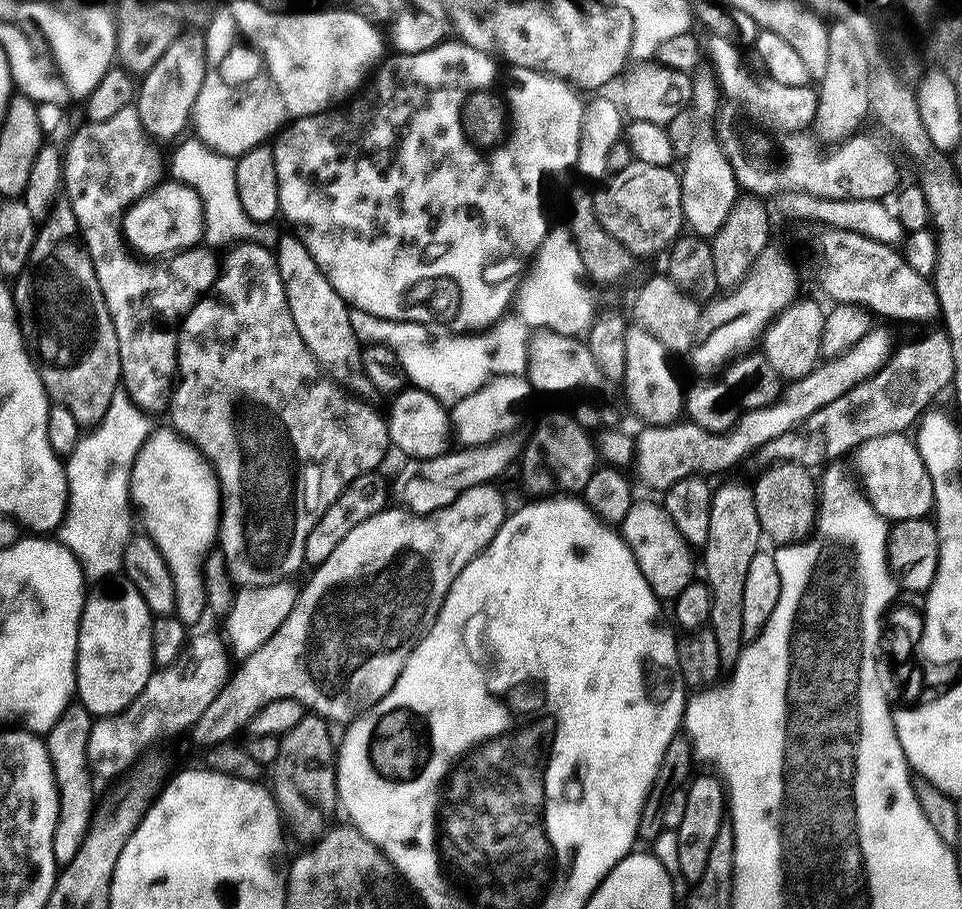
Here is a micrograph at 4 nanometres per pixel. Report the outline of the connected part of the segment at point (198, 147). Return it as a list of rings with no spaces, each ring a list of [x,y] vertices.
[[[198,138],[191,139],[181,139],[172,160],[170,156],[171,175],[180,183],[195,189],[203,200],[206,236],[209,241],[218,239],[220,235],[228,236],[231,232],[238,236],[242,232],[243,219],[240,217],[239,203],[236,199],[236,160],[214,151]]]

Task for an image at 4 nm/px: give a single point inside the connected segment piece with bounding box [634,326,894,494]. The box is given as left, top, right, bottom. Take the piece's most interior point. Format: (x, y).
(663, 455)

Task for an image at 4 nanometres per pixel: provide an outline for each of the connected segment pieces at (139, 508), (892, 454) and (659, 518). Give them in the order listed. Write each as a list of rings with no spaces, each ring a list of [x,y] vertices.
[[[171,426],[160,428],[157,432],[156,429],[149,431],[148,440],[141,445],[132,464],[130,500],[138,513],[139,523],[140,520],[144,523],[143,531],[158,546],[172,575],[172,586],[176,595],[175,615],[188,626],[192,626],[206,612],[206,557],[213,551],[211,548],[217,543],[222,527],[220,492],[222,493],[222,485],[215,467],[194,443],[189,442]]]
[[[905,433],[868,439],[855,449],[853,456],[864,498],[885,521],[919,520],[931,513],[935,507],[933,482],[915,443]]]
[[[644,500],[633,503],[632,508],[626,514],[622,525],[622,535],[624,541],[628,543],[628,549],[634,554],[636,565],[642,570],[642,574],[646,578],[646,582],[652,587],[652,592],[664,602],[675,601],[677,596],[682,594],[682,590],[686,590],[688,584],[693,583],[692,576],[692,553],[693,549],[684,540],[682,534],[679,533],[678,527],[668,517],[667,510],[659,503],[651,504],[650,501]]]

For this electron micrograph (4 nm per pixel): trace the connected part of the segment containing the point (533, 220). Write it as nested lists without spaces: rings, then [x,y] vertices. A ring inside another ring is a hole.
[[[445,42],[426,52],[401,52],[390,56],[381,59],[367,81],[368,89],[366,84],[363,91],[352,98],[357,100],[349,99],[343,106],[293,120],[275,137],[272,152],[278,174],[280,212],[296,227],[293,228],[295,235],[300,237],[316,265],[324,271],[324,277],[330,282],[330,286],[338,290],[345,304],[370,310],[370,314],[379,313],[380,317],[385,318],[401,314],[416,316],[421,320],[439,318],[454,324],[461,334],[475,334],[491,328],[509,311],[526,265],[535,257],[542,241],[548,237],[550,223],[548,224],[548,216],[544,213],[544,179],[556,176],[567,168],[576,168],[580,127],[586,108],[582,102],[580,105],[580,100],[576,97],[579,95],[572,85],[564,80],[557,80],[529,68],[502,66],[497,57],[463,42]]]

